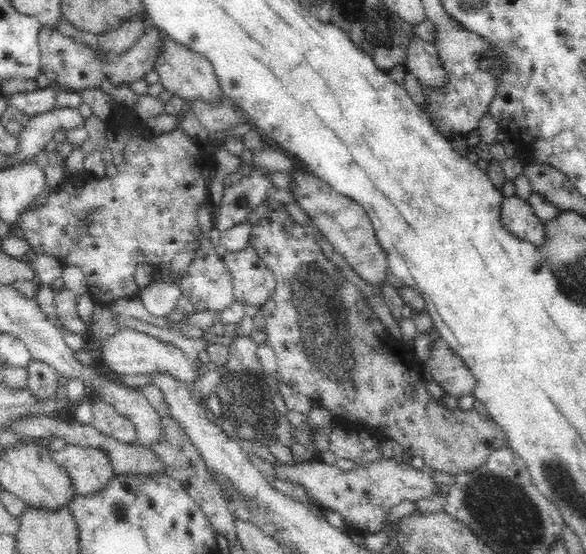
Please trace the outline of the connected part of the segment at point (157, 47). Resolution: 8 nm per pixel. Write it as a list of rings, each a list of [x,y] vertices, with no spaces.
[[[150,25],[127,51],[120,54],[109,54],[101,48],[93,49],[72,37],[62,35],[55,28],[42,27],[38,35],[38,46],[41,52],[42,73],[47,76],[51,86],[68,89],[77,93],[85,89],[101,90],[101,82],[109,80],[111,86],[133,84],[145,78],[156,63],[159,53],[163,50],[165,35],[156,26]]]

